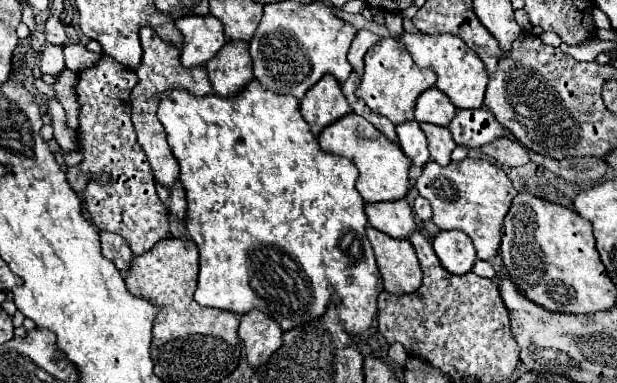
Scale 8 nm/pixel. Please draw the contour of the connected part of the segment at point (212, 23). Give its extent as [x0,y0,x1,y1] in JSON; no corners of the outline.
[177,16,227,68]

